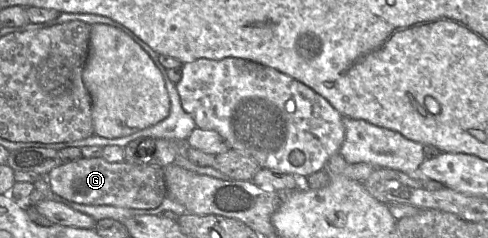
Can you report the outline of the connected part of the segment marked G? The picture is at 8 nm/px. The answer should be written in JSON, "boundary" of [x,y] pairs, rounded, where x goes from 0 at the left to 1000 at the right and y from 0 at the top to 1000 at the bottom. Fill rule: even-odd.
{"boundary":[[[166,660],[127,685],[100,723],[96,752],[111,815],[174,861],[318,878],[342,819],[336,706],[273,693],[256,676],[225,685],[209,660]]]}

